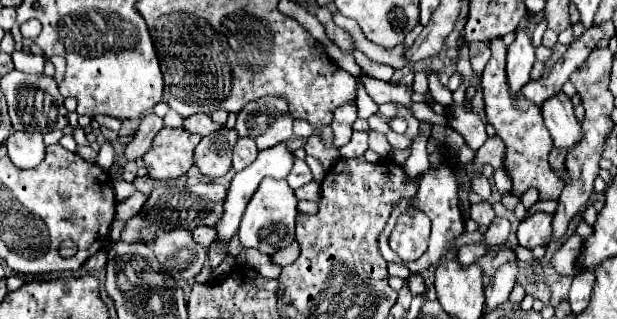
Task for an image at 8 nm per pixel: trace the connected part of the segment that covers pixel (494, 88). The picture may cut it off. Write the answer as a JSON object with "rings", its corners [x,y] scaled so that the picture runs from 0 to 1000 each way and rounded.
{"rings":[[[797,119],[791,132],[797,157],[797,182],[791,188],[778,263],[784,276],[784,320],[788,320],[788,370],[791,389],[801,395],[804,420],[820,451],[820,495],[817,495],[817,533],[830,558],[830,608],[846,614],[856,589],[872,589],[875,627],[901,621],[901,602],[914,589],[911,564],[895,539],[888,514],[888,483],[895,470],[895,433],[888,420],[888,401],[882,395],[882,370],[875,357],[875,339],[869,339],[862,320],[856,320],[846,295],[830,313],[820,263],[820,219],[817,219],[817,182],[820,182],[820,138],[814,119]]]}

